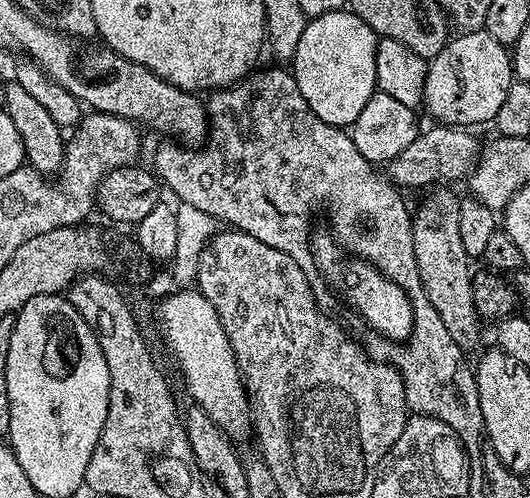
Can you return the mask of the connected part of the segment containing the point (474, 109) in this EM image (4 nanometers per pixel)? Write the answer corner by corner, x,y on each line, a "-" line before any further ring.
465,31
446,41
443,51
428,62
429,70
425,80
424,108
434,122
454,127
477,127
484,121
492,122
497,116
499,107
503,107
503,99
507,99
507,91
513,86
513,58
510,50
499,39
484,31

